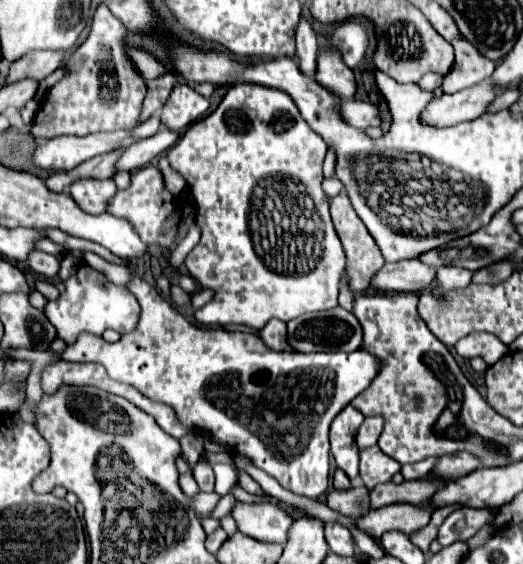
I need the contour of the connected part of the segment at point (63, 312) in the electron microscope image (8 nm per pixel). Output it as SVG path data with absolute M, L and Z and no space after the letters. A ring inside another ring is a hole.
M85 262L77 264L77 272L63 284L65 292L59 294L57 300L47 302L45 316L55 326L57 336L67 344L73 344L73 340L77 340L81 332L101 336L107 328L113 328L121 334L131 332L135 328L139 320L139 302L125 286L115 286Z

